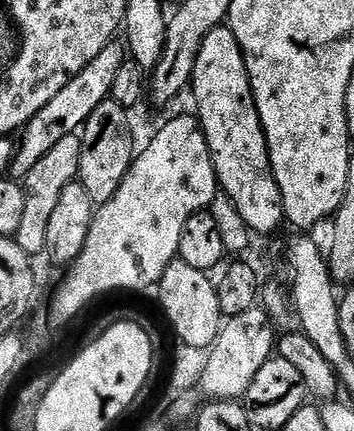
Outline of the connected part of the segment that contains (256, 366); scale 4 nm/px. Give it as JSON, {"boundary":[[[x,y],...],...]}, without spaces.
{"boundary":[[[256,305],[238,316],[226,318],[217,340],[208,352],[199,382],[200,390],[205,390],[209,397],[217,401],[240,400],[251,385],[255,373],[263,369],[274,351],[275,328],[269,315],[260,306]]]}

